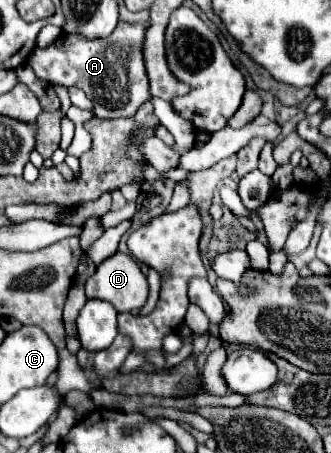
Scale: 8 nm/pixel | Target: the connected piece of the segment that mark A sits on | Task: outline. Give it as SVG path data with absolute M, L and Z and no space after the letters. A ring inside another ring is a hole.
M118 22L114 32L106 38L88 38L82 34L62 34L48 48L34 48L28 64L36 76L52 86L80 88L94 104L98 118L134 116L136 110L150 98L150 84L144 66L144 36L150 26L146 22Z

